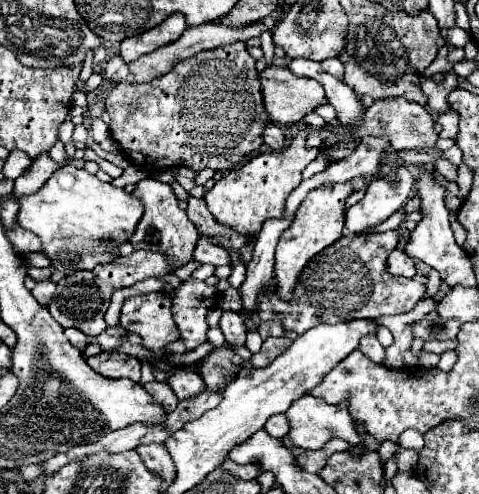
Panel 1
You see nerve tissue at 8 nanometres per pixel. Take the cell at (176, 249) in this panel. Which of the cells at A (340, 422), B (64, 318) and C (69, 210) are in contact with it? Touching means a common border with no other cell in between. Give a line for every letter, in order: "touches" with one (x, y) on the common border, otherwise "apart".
A: apart
B: touches (158, 252)
C: touches (141, 216)

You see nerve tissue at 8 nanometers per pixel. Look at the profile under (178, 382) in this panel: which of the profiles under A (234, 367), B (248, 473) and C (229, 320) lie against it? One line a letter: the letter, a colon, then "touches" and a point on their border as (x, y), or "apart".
A: touches (202, 380)
B: apart
C: apart

